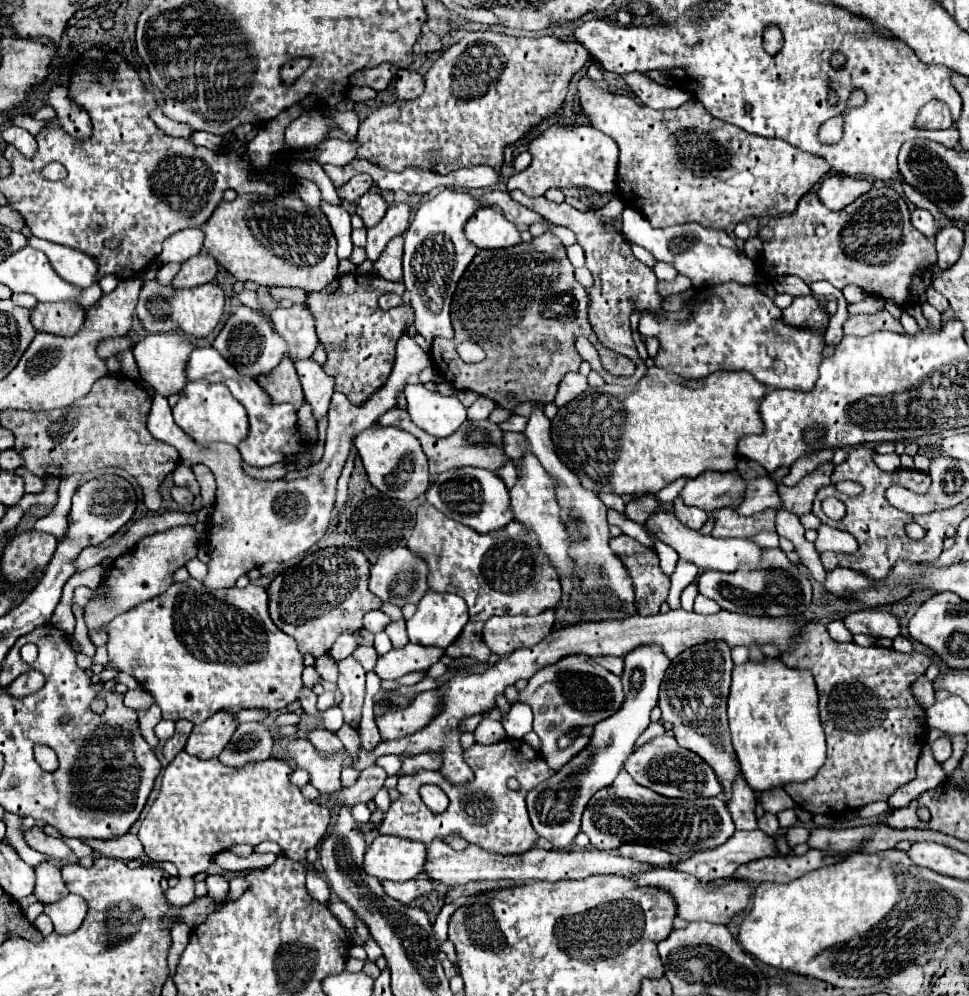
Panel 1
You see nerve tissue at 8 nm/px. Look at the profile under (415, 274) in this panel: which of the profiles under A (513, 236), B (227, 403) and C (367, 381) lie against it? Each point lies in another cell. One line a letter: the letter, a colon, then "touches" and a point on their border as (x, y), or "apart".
A: touches (466, 223)
B: apart
C: touches (413, 310)

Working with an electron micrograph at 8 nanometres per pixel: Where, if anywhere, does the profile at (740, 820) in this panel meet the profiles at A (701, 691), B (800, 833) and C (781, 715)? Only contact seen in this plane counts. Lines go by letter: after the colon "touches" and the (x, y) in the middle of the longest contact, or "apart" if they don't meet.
A: touches (730, 787)
B: apart
C: touches (748, 784)

